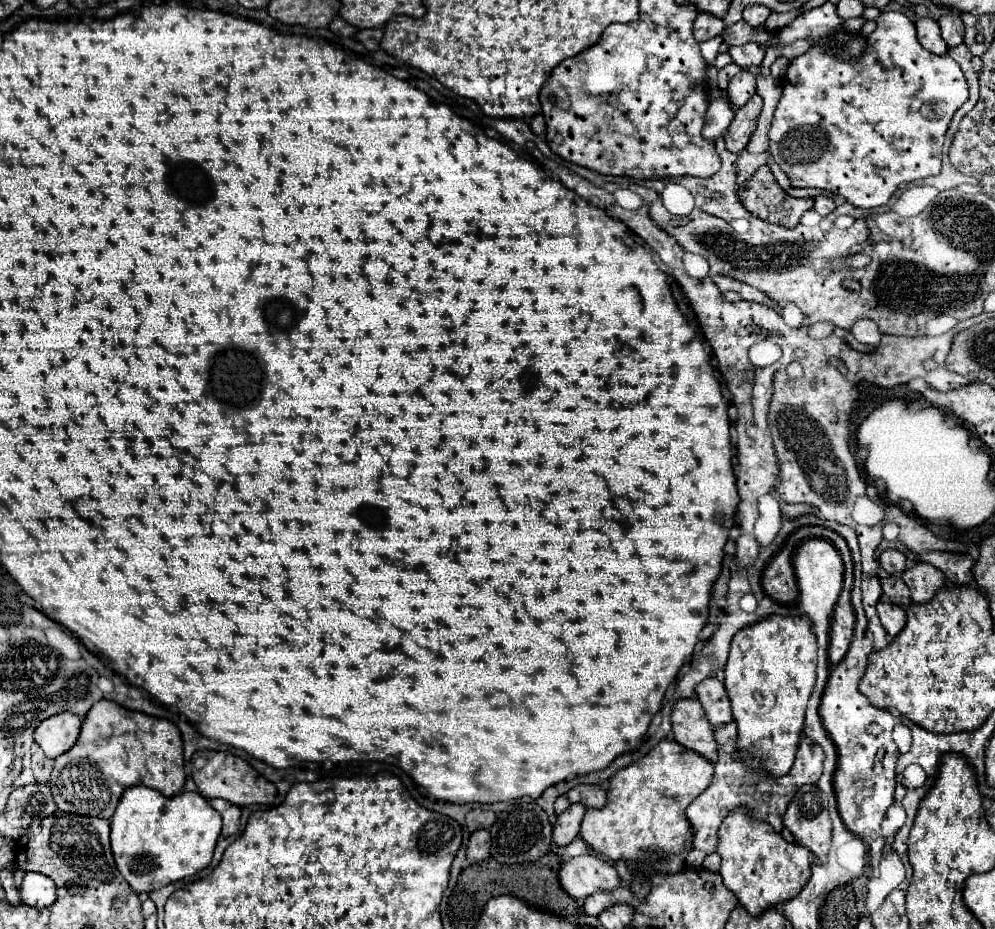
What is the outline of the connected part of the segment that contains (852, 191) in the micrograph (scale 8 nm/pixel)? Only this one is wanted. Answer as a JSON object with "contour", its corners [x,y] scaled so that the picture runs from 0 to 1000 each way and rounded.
{"contour":[[[887,13],[881,19],[881,30],[879,34],[875,34],[869,45],[871,52],[867,54],[867,58],[863,62],[855,62],[855,65],[847,65],[843,62],[837,52],[843,50],[847,52],[851,43],[841,41],[835,43],[833,50],[817,50],[811,58],[801,60],[799,65],[795,65],[791,78],[785,82],[785,108],[781,112],[779,125],[777,125],[777,133],[773,140],[773,164],[777,168],[777,172],[785,179],[785,183],[791,187],[791,192],[795,194],[797,200],[813,200],[813,202],[825,202],[831,205],[835,209],[843,209],[847,211],[851,217],[855,217],[857,222],[863,224],[881,224],[891,220],[891,215],[899,209],[899,205],[906,198],[918,196],[918,194],[926,194],[932,189],[942,189],[946,183],[946,159],[948,159],[948,151],[950,151],[950,142],[954,138],[954,131],[958,127],[958,123],[966,116],[966,112],[972,108],[972,88],[970,82],[964,73],[964,69],[956,62],[956,60],[940,60],[938,56],[932,56],[924,45],[922,45],[922,34],[920,34],[920,26],[908,15],[908,13]]]}

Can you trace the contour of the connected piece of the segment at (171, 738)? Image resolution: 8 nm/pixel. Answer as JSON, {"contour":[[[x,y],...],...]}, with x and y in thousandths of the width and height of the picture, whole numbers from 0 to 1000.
{"contour":[[[99,753],[85,771],[77,801],[55,818],[51,853],[61,874],[112,881],[122,855],[132,846],[150,846],[164,857],[176,857],[186,846],[184,797],[178,781],[166,773],[132,766],[116,756]]]}

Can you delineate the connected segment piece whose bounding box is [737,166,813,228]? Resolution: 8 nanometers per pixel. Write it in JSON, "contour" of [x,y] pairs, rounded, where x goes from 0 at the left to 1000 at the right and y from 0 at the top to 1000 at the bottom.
{"contour":[[[765,179],[747,205],[741,205],[741,211],[757,233],[789,245],[799,245],[807,228],[817,224],[817,213],[797,213],[789,209],[771,179]]]}

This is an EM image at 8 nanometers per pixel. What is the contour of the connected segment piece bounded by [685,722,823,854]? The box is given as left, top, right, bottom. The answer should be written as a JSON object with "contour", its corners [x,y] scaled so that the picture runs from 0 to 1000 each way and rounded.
{"contour":[[[739,777],[725,781],[725,786],[719,786],[719,797],[721,797],[721,820],[719,820],[719,833],[713,844],[713,848],[698,861],[694,868],[690,868],[690,883],[696,891],[696,911],[709,915],[711,919],[721,915],[721,893],[729,878],[733,878],[739,870],[751,870],[753,878],[765,885],[771,885],[779,891],[779,896],[787,893],[785,878],[789,876],[791,863],[799,857],[799,853],[809,846],[809,844],[819,844],[825,835],[825,825],[827,825],[827,807],[817,801],[813,794],[807,794],[801,807],[801,816],[793,833],[785,837],[773,837],[771,833],[759,829],[755,831],[749,820],[745,818],[739,799],[741,799],[741,781]]]}

